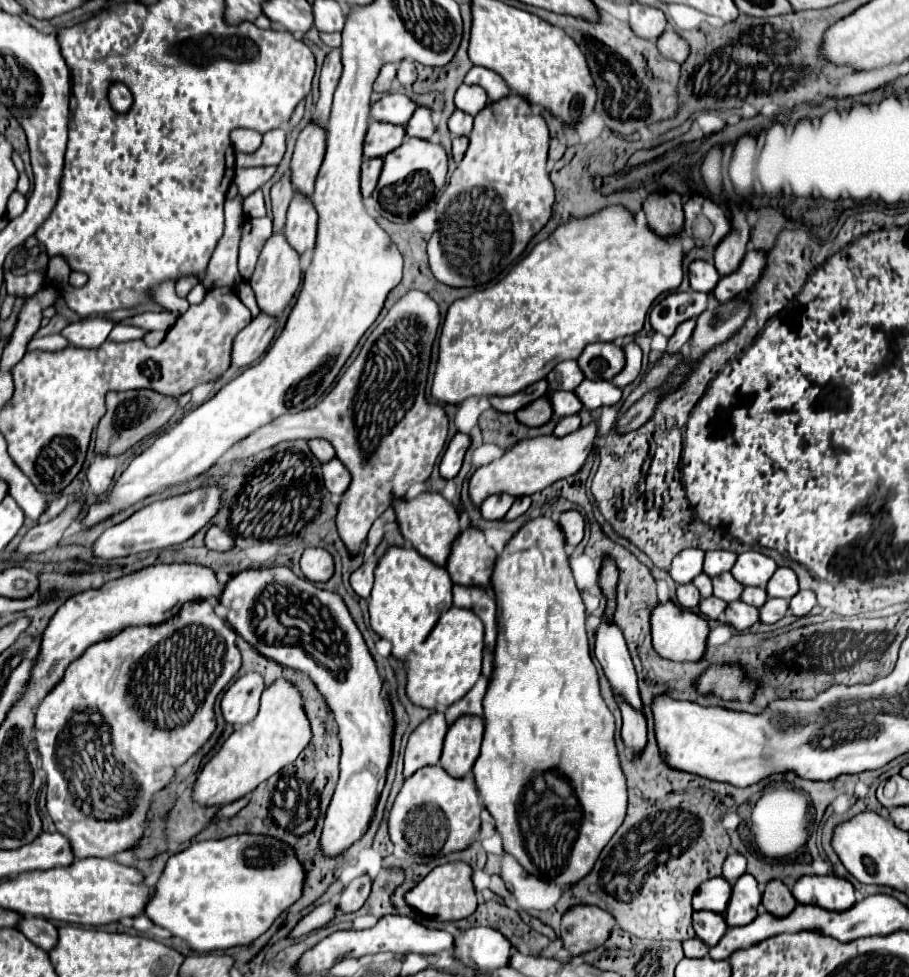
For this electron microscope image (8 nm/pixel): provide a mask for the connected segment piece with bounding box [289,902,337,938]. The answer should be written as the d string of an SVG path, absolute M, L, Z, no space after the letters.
M337 902L321 904L321 906L317 906L311 914L307 914L307 916L297 924L297 928L293 928L293 932L291 932L289 936L293 936L293 938L305 936L305 934L309 934L309 932L325 926L327 922L331 922L335 914L337 914Z

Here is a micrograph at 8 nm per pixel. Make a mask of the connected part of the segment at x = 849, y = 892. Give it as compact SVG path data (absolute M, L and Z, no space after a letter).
M803 876L793 886L793 896L799 904L813 904L831 912L849 910L855 900L851 882L839 876Z

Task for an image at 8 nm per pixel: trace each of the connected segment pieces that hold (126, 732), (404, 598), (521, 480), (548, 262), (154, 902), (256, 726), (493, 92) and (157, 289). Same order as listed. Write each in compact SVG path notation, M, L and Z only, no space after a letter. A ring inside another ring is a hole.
M191 600L189 604L183 604L179 610L179 616L173 616L173 618L169 618L157 626L125 628L117 636L113 636L109 640L101 640L101 644L89 646L85 656L81 656L81 658L73 660L73 664L69 664L63 680L59 680L59 684L53 688L53 692L49 692L49 696L45 696L45 700L41 700L41 704L37 708L35 742L37 742L37 752L41 756L41 762L43 762L43 770L47 774L47 810L49 810L49 816L53 818L57 832L61 832L65 838L69 838L73 852L75 852L75 858L91 858L91 856L109 858L109 856L115 856L119 852L133 850L139 844L139 840L145 836L145 822L147 822L147 812L151 808L153 794L163 790L173 780L175 770L181 764L185 764L193 754L197 754L197 750L211 738L211 734L217 728L217 720L215 720L215 712L213 712L215 700L221 694L221 690L231 682L231 678L239 672L239 668L241 668L241 654L239 654L239 648L235 646L235 632L229 628L229 624L223 618L219 618L215 614L213 604L209 600ZM167 640L169 640L169 650L163 650L163 654L155 654L155 652L161 652L161 648L167 644ZM167 662L169 662L169 686L167 684L165 686L151 684L151 682L167 682L167 678L165 680L161 680L161 678L153 680L153 676L151 676L151 672L163 672L163 670L167 672ZM101 738L109 738L109 744L111 744L109 750L113 752L113 756L117 756L117 760L121 760L121 764L115 762L115 764L107 766L107 770L113 770L113 774L105 774L105 778L103 778L103 740Z
M389 548L377 564L375 584L369 598L371 628L379 638L393 644L391 654L407 662L419 644L427 640L433 626L453 606L449 572L441 566L431 564L431 560L421 558L413 548Z
M589 422L587 426L581 426L579 430L565 434L563 438L537 436L519 442L517 446L507 450L499 460L493 460L491 464L475 470L475 474L469 480L471 500L475 502L475 506L481 506L481 500L485 500L485 496L491 496L493 492L509 492L511 496L531 496L555 484L557 480L575 476L583 468L587 456L591 454L597 436L599 424Z
M607 206L601 208L599 212L585 216L585 218L571 218L565 224L557 226L555 232L539 242L521 262L517 262L511 272L507 273L497 284L491 284L486 288L479 289L479 292L457 300L449 306L449 312L445 316L445 324L443 324L443 334L441 334L441 342L439 342L439 364L437 364L437 374L435 374L435 382L433 382L433 396L441 402L449 402L449 404L461 404L463 400L467 400L469 396L509 396L515 392L521 392L523 388L527 388L529 384L545 378L549 374L549 370L555 368L555 364L559 364L561 360L575 360L583 348L591 342L613 342L615 338L623 338L623 336L633 336L637 332L643 330L645 324L645 316L647 310L651 308L653 300L663 294L663 292L671 292L677 290L681 280L683 280L683 246L681 246L681 234L677 236L659 236L655 234L649 226L639 226L633 218L633 214L625 208L625 206Z
M237 834L223 840L195 842L191 848L169 858L145 908L145 916L149 916L157 926L167 928L173 936L185 940L195 952L225 950L231 946L251 944L261 934L265 934L285 912L285 908L293 906L301 898L303 884L305 868L299 862L295 850L275 836Z
M275 680L261 696L259 714L237 728L221 746L221 750L197 774L193 800L203 806L223 806L253 792L263 780L297 760L311 742L311 722L303 708L299 688L291 680Z
M473 66L469 70L469 74L465 76L465 84L477 84L477 86L481 86L487 92L487 98L493 100L493 102L503 100L505 96L511 94L509 86L505 84L505 80L497 72L481 68L481 66Z
M163 280L157 286L153 286L151 288L151 298L153 298L153 302L161 304L169 312L173 312L175 316L181 316L189 308L189 304L187 304L187 300L177 298L177 294L175 294L175 282L177 280Z

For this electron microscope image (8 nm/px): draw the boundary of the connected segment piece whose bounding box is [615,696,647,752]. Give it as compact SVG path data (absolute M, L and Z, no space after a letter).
M615 696L621 714L623 714L623 728L621 728L621 736L625 740L627 748L633 748L635 752L641 752L641 748L645 746L647 740L647 720L645 714L635 710L631 704L627 704L621 696Z

